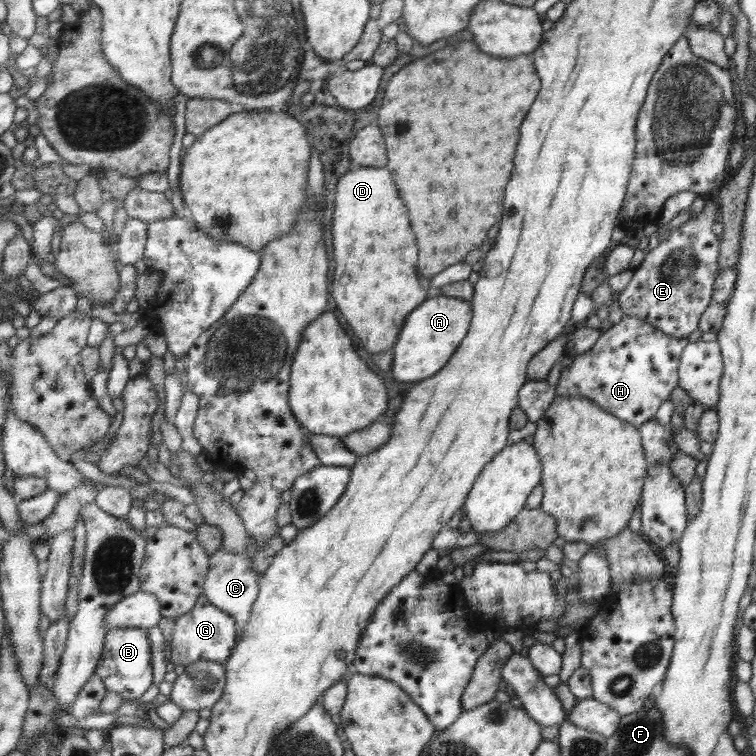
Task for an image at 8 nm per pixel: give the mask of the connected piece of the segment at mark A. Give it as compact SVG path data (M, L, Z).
M436 293L434 298L422 302L414 314L406 319L406 328L401 330L402 338L398 338L398 346L394 346L394 378L400 382L414 382L434 376L446 361L458 349L464 336L467 335L473 310L466 299Z

